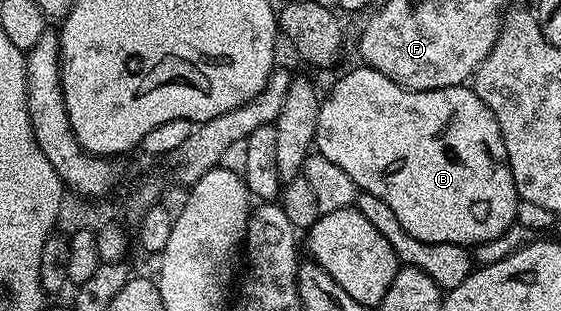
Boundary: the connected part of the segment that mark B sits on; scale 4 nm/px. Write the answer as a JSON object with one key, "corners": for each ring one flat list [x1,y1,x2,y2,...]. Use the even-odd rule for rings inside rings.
{"corners":[[357,68,351,73,344,74,331,87,330,94,327,97,325,94,321,98,313,148,320,155,324,155,324,159,336,163,336,167,344,167,344,171,348,171,348,179,352,179,361,192,376,195,376,199,384,199,384,203,388,203,388,207,392,207,396,219,400,219,400,227,404,227,404,231,408,231,408,235,412,235,418,241,423,241,429,245,432,243,456,243,467,247,477,247,496,239,496,235,504,235,504,231,508,231,508,227,512,227,517,222,520,195,516,191,516,183,512,179,500,123,496,123,496,115,492,115,492,111,488,111,484,99,480,99,480,95,476,95,473,88,466,85,416,91,392,83,392,79,380,75,380,71,375,69]]}

